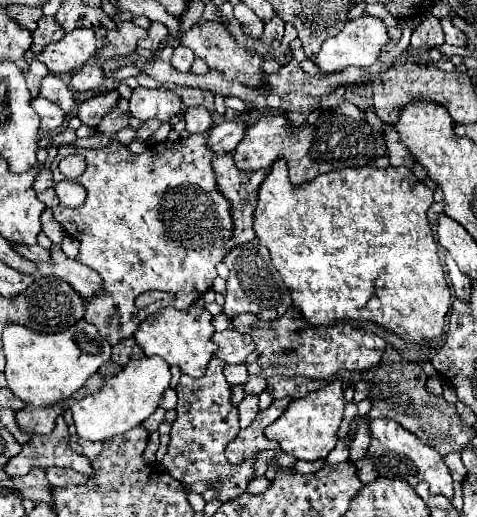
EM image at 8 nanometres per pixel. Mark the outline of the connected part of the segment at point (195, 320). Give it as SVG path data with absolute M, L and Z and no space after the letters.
M168 306L168 308L162 308L162 310L150 314L138 326L134 338L146 356L160 356L170 366L178 366L182 370L182 374L200 378L200 376L204 376L206 366L216 350L216 344L212 342L214 328L212 328L210 320L212 320L212 316L208 314L208 310L200 310L196 306L192 306L188 310L176 310L176 308Z

